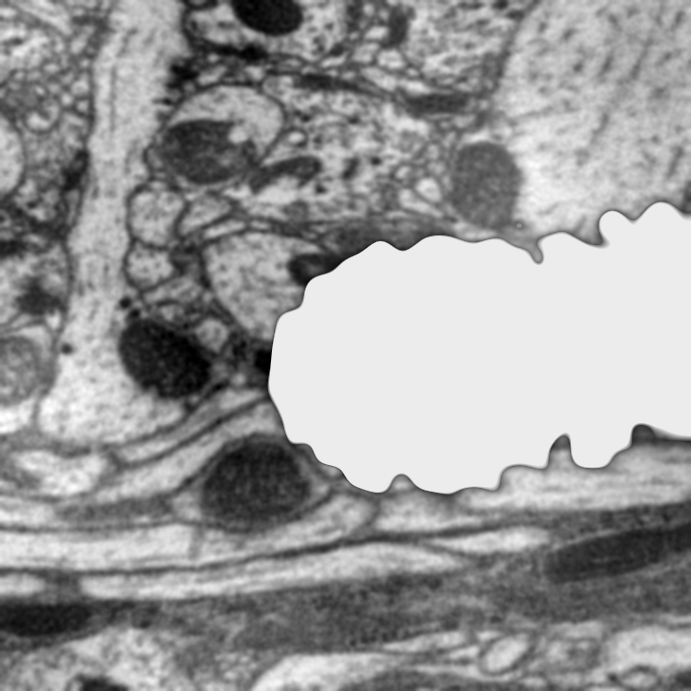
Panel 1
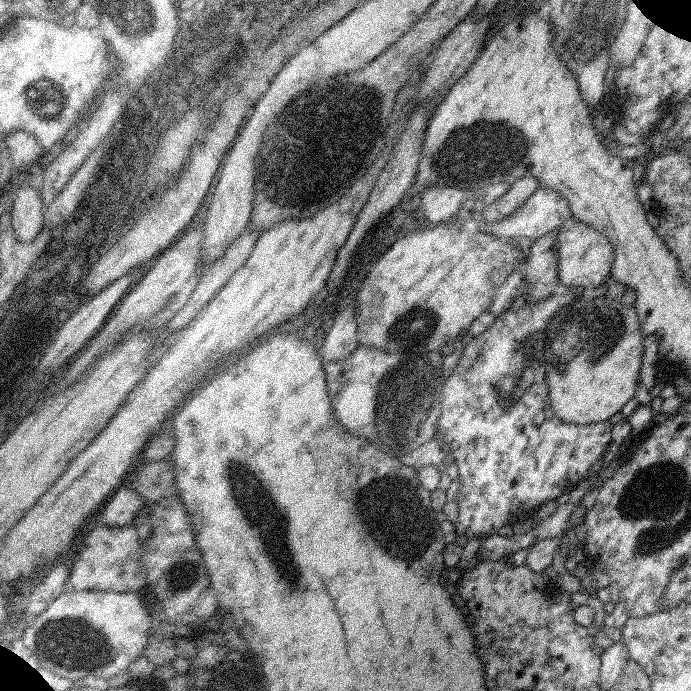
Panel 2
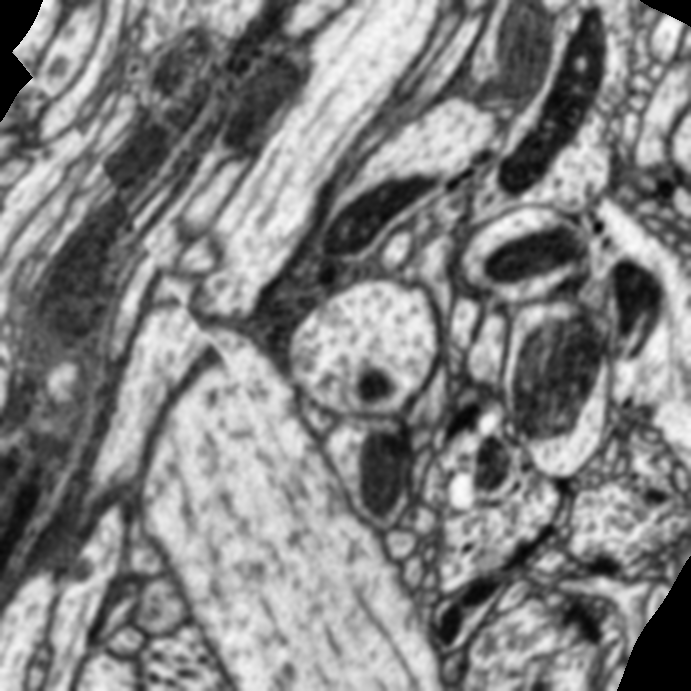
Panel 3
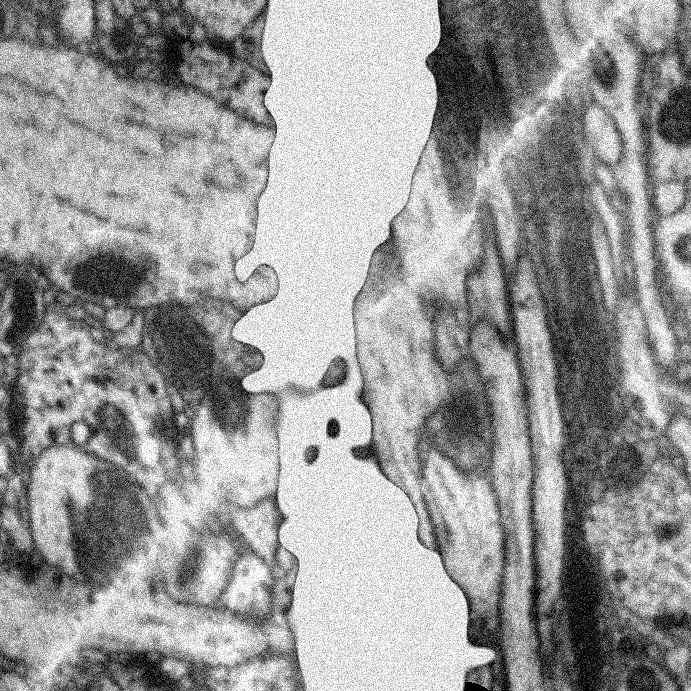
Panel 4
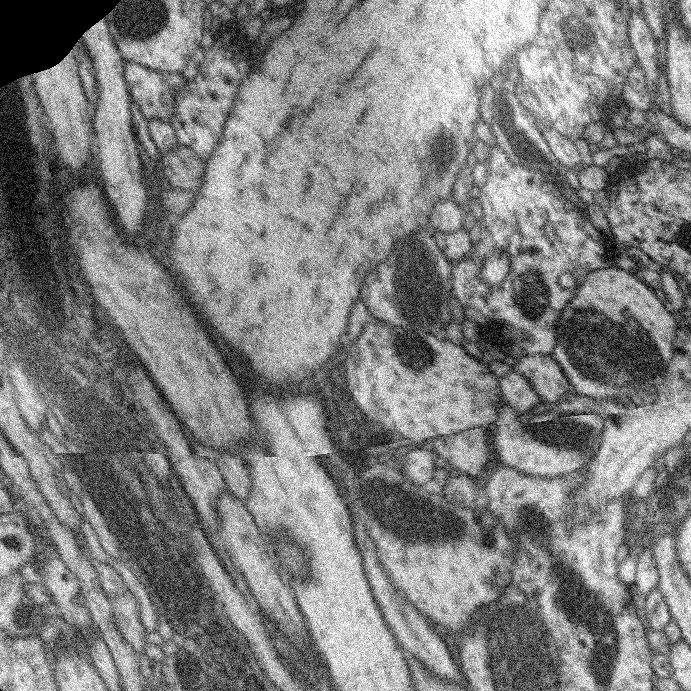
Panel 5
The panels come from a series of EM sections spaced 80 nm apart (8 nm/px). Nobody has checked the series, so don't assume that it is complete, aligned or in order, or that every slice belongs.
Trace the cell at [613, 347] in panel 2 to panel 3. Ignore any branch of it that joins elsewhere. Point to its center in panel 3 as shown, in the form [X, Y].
[558, 399]

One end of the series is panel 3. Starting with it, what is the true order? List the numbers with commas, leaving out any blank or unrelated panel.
3, 5, 4, 1, 2

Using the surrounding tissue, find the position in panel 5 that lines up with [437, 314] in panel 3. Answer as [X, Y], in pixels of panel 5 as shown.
[490, 396]

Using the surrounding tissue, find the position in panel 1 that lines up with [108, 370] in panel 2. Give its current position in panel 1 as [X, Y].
[542, 485]

